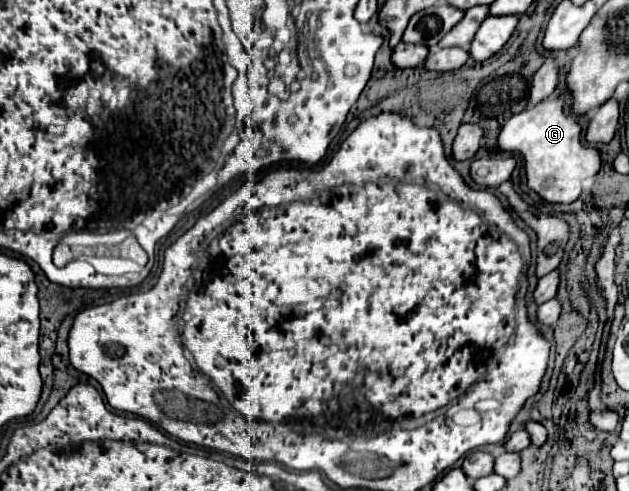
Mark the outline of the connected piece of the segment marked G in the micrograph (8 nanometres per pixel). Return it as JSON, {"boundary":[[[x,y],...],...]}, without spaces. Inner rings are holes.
{"boundary":[[[554,95],[534,107],[512,115],[500,135],[498,147],[508,153],[520,153],[526,161],[528,187],[548,203],[572,203],[582,193],[582,183],[600,171],[600,151],[582,141],[582,125],[570,113],[564,99]]]}

